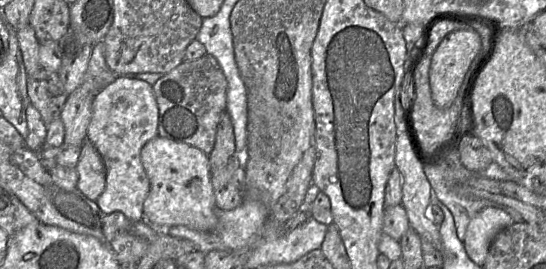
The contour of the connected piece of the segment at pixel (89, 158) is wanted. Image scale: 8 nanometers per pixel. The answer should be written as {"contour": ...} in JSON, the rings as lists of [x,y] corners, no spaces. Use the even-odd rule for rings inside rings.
{"contour":[[[89,140],[82,145],[75,167],[78,173],[77,188],[90,200],[96,201],[106,185],[106,168],[102,157]]]}

